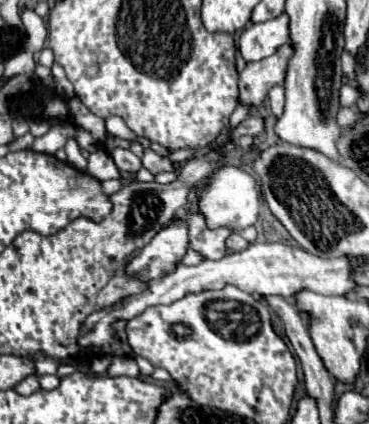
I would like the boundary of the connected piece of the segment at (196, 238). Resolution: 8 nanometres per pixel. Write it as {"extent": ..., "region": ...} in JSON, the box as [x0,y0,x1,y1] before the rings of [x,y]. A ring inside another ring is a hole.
{"extent":[177,211,229,259],"region":[[[181,211],[177,215],[187,225],[189,231],[189,247],[197,251],[203,259],[221,259],[227,255],[225,239],[229,237],[229,229],[205,229],[205,219],[201,213]]]}

